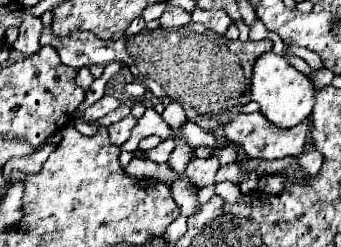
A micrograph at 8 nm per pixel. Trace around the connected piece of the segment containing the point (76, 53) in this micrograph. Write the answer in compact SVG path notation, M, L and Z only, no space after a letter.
M188 23L182 29L162 29L158 27L156 31L140 31L132 37L120 37L118 41L102 41L96 39L94 33L80 33L74 31L68 37L58 37L54 35L51 26L45 27L42 32L42 40L40 39L41 46L44 46L44 38L48 39L48 43L52 39L52 47L58 51L60 59L66 65L72 67L90 67L90 65L108 65L110 61L122 61L124 65L128 65L132 69L132 73L124 67L116 79L120 81L120 85L124 81L132 81L130 77L134 75L144 87L148 87L156 97L170 97L172 101L178 101L184 109L188 119L198 121L200 117L206 115L218 115L230 107L238 107L242 103L248 103L248 79L252 75L252 63L266 51L272 49L272 41L270 39L260 39L260 41L226 41L222 37L218 37L214 31L208 31L204 25L200 23Z

